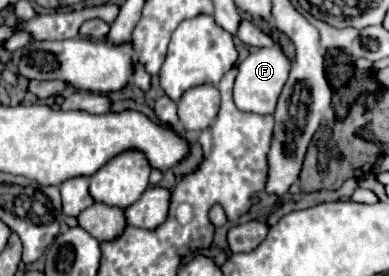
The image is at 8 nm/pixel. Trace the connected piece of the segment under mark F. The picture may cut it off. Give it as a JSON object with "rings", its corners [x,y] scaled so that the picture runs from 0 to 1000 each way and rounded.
{"rings":[[[679,170],[648,185],[627,221],[612,228],[612,272],[602,301],[602,373],[617,402],[638,409],[704,409],[720,330],[740,286],[746,221],[720,170]]]}

